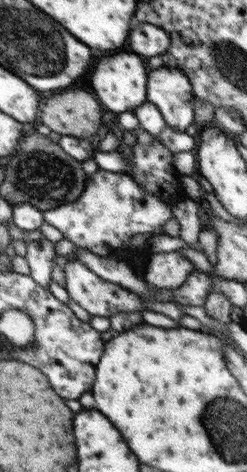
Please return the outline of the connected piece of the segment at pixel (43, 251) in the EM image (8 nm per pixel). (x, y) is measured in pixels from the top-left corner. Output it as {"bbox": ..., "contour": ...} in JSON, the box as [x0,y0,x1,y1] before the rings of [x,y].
{"bbox":[24,240,57,287],"contour":[[[47,240],[30,241],[27,243],[27,253],[24,259],[30,267],[30,276],[43,287],[52,280],[52,269],[55,266],[54,257],[57,256],[55,244]]]}

